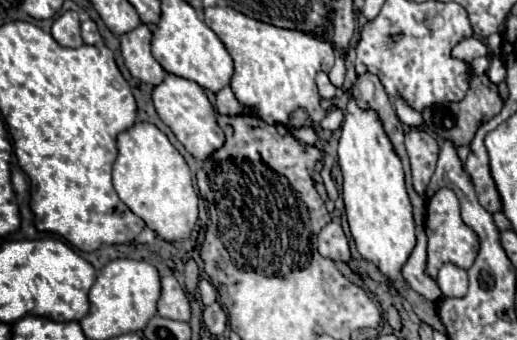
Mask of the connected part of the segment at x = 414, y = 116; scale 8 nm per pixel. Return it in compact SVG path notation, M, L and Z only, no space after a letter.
M397 98L394 102L394 106L398 118L407 126L411 128L419 128L422 123L424 123L421 113L408 106L403 98Z

